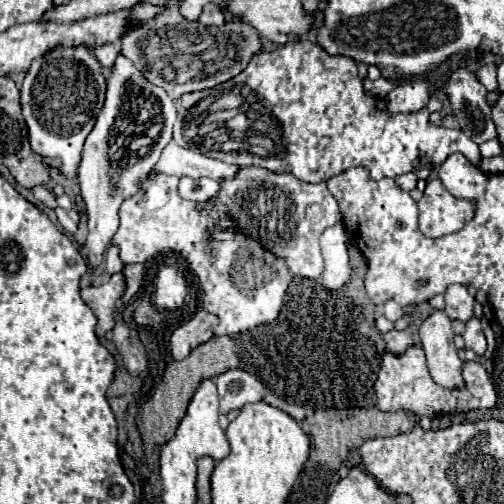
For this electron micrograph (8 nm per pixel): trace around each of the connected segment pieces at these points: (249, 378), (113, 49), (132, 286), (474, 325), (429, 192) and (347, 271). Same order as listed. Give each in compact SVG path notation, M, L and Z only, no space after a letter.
M228 370L216 376L216 386L222 414L228 414L230 410L240 410L248 402L262 400L264 392L262 382L244 370Z
M106 44L104 48L96 48L96 58L98 58L98 62L104 66L104 68L112 68L112 60L118 56L118 52L120 52L120 44Z
M132 264L124 268L124 278L126 278L126 292L122 296L122 302L127 305L141 289L144 275L144 266Z
M472 318L470 322L466 322L466 332L462 336L464 336L466 348L474 350L476 356L484 356L484 352L486 352L486 338L484 338L482 324L480 324L478 318Z
M430 180L420 202L420 232L428 238L440 238L458 232L472 216L474 206L446 192L440 180Z
M344 224L326 228L320 238L320 248L324 256L322 286L328 290L340 290L352 278L352 266L350 266L346 242L348 242L348 234Z

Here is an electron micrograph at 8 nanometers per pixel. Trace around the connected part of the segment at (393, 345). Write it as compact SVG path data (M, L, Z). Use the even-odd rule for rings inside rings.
M392 330L392 332L384 334L384 340L386 340L386 346L392 354L404 354L410 346L416 344L406 332L398 332L398 330Z

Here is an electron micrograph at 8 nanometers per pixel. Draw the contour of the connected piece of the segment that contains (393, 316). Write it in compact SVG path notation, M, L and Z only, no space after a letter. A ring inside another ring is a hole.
M386 302L386 304L382 304L382 314L384 314L388 320L396 322L396 320L402 316L402 306L396 304L396 302Z

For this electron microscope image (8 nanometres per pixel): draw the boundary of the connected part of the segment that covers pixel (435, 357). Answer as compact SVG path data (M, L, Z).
M442 310L430 314L420 326L420 342L426 352L428 370L436 384L450 390L462 390L466 386L462 378L462 360L454 348L454 332L450 320Z

